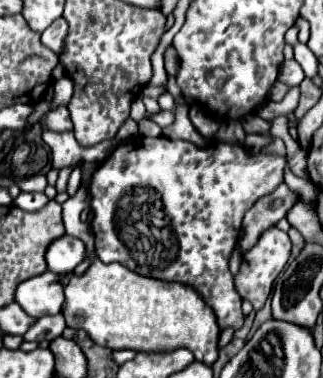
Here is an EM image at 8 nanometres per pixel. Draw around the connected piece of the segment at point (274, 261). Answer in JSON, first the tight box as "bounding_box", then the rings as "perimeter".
{"bounding_box":[235,226,291,310],"perimeter":[[[275,226],[265,230],[259,236],[257,244],[243,254],[241,268],[235,274],[235,288],[237,288],[237,292],[243,300],[249,300],[253,304],[255,310],[261,310],[265,306],[265,302],[269,298],[269,292],[271,292],[271,286],[273,286],[275,278],[279,276],[279,272],[285,268],[285,264],[289,260],[289,254],[291,254],[291,240],[289,240],[287,232],[281,232]]]}

